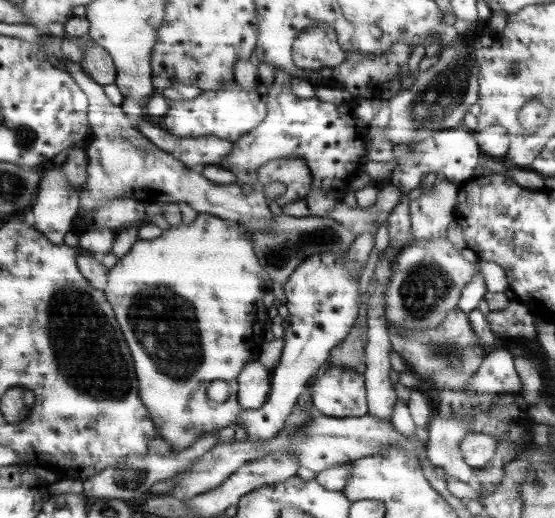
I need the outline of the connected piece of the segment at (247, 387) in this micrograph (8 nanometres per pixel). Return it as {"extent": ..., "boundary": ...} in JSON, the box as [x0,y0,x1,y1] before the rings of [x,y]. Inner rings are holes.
{"extent":[239,359,271,410],"boundary":[[[257,359],[245,364],[239,376],[239,400],[245,410],[261,408],[271,390],[271,370],[263,368]]]}

